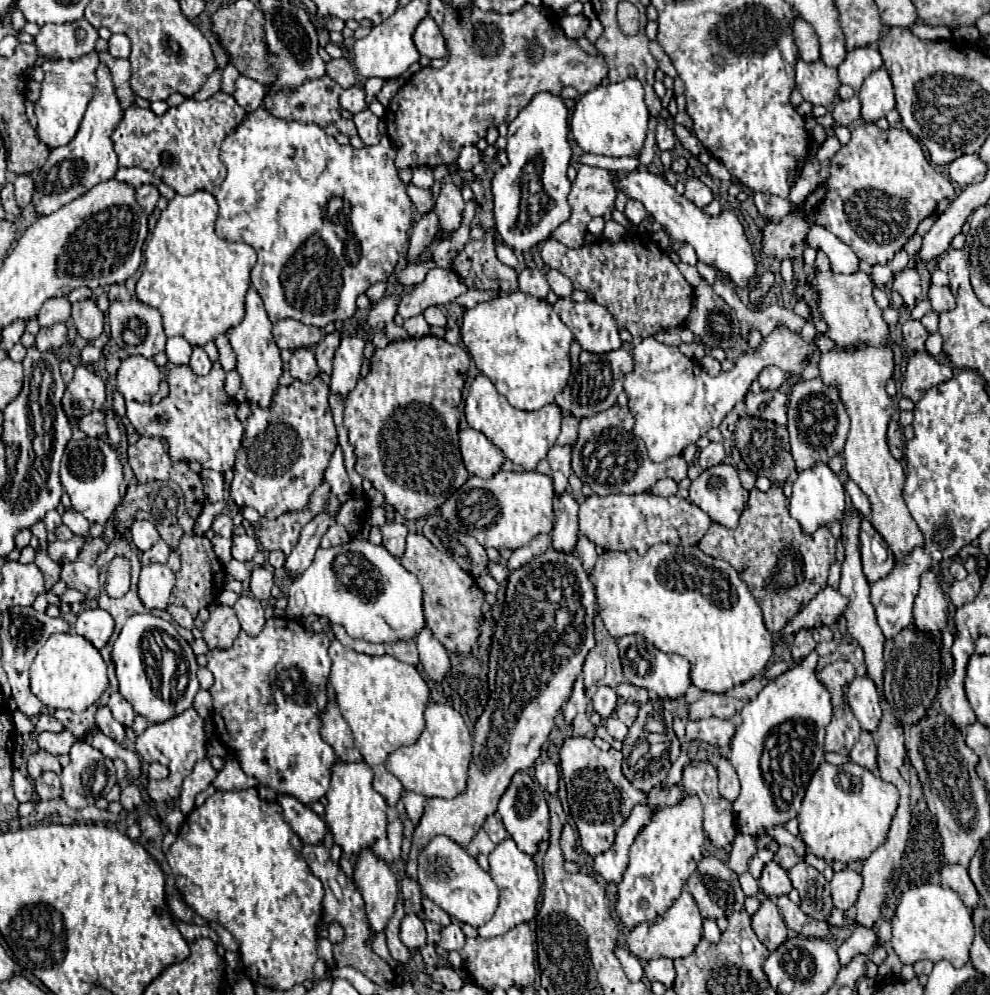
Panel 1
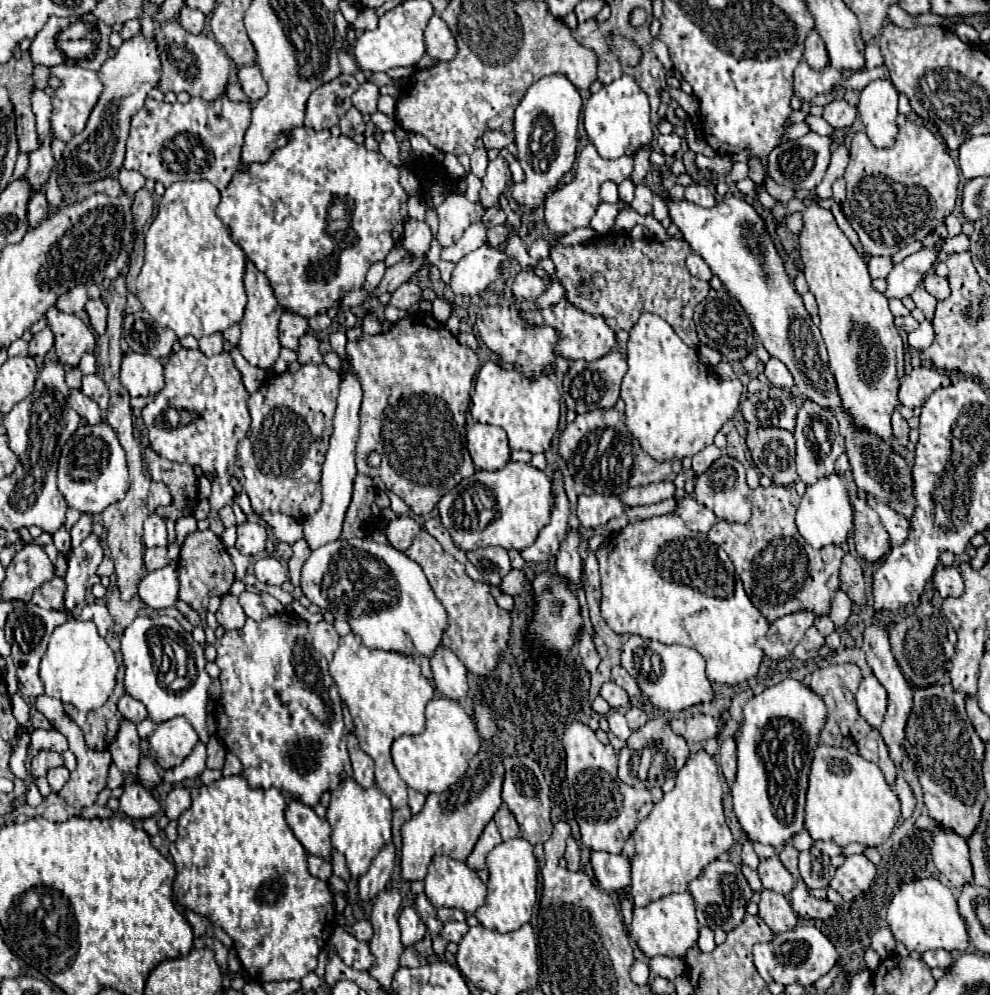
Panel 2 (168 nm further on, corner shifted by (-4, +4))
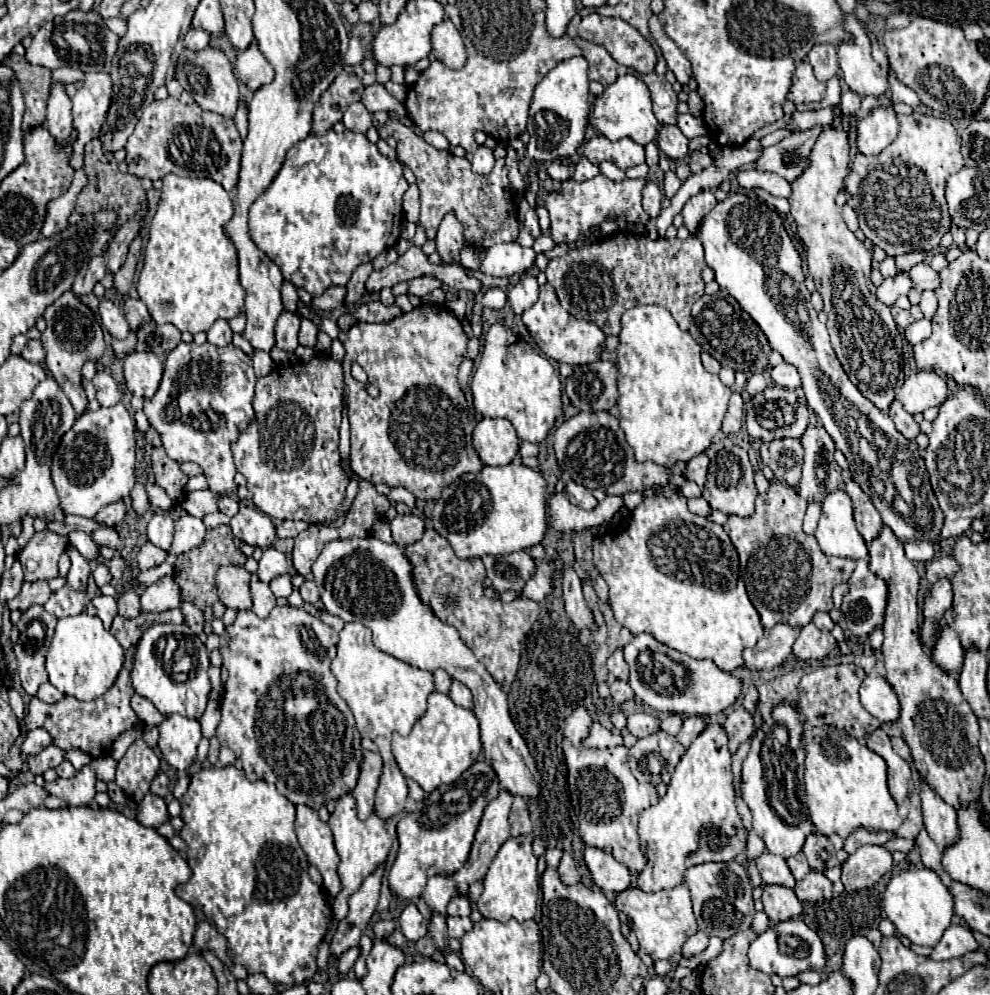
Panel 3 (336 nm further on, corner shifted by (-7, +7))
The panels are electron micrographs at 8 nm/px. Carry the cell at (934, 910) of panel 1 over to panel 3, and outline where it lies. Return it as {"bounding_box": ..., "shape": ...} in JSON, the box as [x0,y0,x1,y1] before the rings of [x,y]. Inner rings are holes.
{"bounding_box":[884,869,954,947],"shape":[[[918,869],[918,871],[904,871],[890,879],[886,893],[884,893],[884,911],[888,919],[894,923],[898,935],[908,937],[914,945],[934,947],[944,931],[952,925],[954,915],[954,899],[948,887],[932,869]]]}

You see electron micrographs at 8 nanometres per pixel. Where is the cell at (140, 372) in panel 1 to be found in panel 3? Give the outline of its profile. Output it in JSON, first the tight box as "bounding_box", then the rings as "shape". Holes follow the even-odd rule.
{"bounding_box":[124,353,164,397],"shape":[[[130,353],[124,357],[126,389],[138,397],[152,397],[160,385],[164,363],[154,353]]]}

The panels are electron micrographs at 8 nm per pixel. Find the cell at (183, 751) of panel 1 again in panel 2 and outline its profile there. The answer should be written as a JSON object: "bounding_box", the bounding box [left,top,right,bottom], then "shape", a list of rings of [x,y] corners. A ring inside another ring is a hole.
{"bounding_box":[149,716,199,770],"shape":[[[183,716],[161,722],[153,736],[149,738],[151,754],[163,770],[179,766],[191,754],[197,742],[199,742],[197,732]]]}

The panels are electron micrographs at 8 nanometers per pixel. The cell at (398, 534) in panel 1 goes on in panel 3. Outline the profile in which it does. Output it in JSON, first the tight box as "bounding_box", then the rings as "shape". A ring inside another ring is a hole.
{"bounding_box":[390,513,426,547],"shape":[[[414,513],[398,515],[396,519],[390,521],[394,543],[398,547],[406,547],[410,543],[416,543],[422,537],[422,533],[424,533],[424,525],[426,523],[418,515],[414,515]]]}

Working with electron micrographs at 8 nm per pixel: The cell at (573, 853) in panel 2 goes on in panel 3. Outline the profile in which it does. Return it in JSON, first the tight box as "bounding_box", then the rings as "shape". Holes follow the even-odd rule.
{"bounding_box":[558,851,580,885],"shape":[[[564,851],[562,861],[558,865],[558,873],[560,873],[560,879],[562,879],[564,885],[574,885],[574,883],[580,881],[580,875],[576,871],[576,861],[574,861],[570,851]]]}

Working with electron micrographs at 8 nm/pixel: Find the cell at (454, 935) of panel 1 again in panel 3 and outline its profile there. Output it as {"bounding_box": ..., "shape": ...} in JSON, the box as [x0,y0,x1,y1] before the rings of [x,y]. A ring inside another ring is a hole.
{"bounding_box":[448,917,472,939],"shape":[[[448,917],[448,937],[460,939],[464,933],[468,933],[472,929],[472,921],[470,919],[462,919],[462,917]]]}

